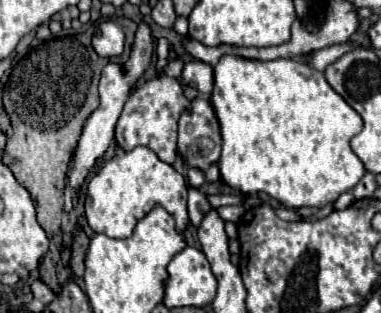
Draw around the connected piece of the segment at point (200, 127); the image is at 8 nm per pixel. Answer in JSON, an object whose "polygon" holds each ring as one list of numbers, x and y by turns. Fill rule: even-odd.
{"polygon":[[192,99,178,121,178,153,188,167,206,171,220,159,220,147,220,125,210,99]]}

